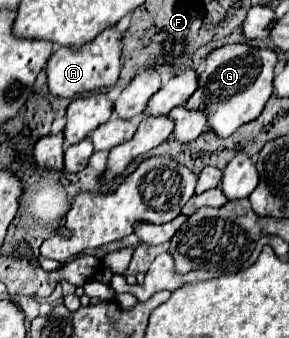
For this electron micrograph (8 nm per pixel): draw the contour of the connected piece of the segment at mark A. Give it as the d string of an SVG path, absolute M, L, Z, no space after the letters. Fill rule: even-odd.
M108 28L104 30L104 34L100 34L100 38L96 38L96 42L88 42L84 50L52 52L46 64L50 94L54 98L74 98L74 96L82 96L116 84L120 74L120 40L122 40L122 34L118 34L114 28Z

